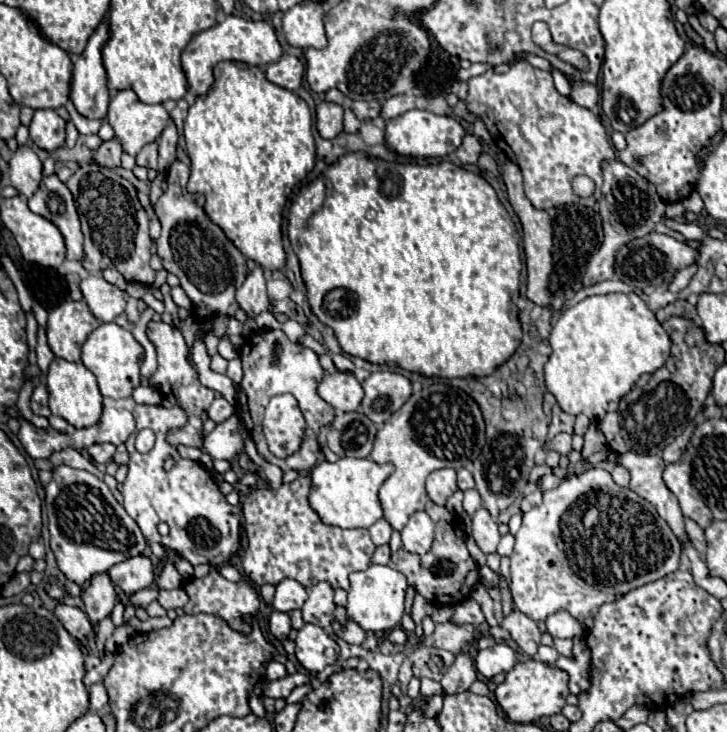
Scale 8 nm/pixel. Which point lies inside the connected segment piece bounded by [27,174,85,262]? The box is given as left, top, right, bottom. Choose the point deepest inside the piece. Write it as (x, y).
(53, 201)

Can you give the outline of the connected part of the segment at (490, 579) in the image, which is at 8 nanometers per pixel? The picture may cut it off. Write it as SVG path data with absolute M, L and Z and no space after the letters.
M486 565L479 568L479 578L481 578L481 584L485 584L487 588L497 588L499 586L499 574Z

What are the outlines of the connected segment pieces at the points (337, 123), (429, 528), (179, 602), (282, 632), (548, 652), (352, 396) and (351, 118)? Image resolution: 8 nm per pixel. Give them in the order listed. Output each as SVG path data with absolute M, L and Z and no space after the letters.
M321 102L317 106L317 122L315 122L319 134L327 140L339 136L343 132L343 108L339 104Z
M423 510L415 512L401 532L403 548L415 554L425 554L431 548L433 534L435 534L435 524L429 518L429 514Z
M177 588L177 590L159 590L157 602L165 610L169 610L169 608L183 608L183 604L187 602L187 594L181 588Z
M273 612L271 618L269 618L269 630L271 634L277 638L277 640L285 640L291 632L291 620L289 620L289 614L283 614L283 612Z
M539 646L539 652L537 652L537 658L545 664L555 664L555 660L559 658L559 652L555 648L549 648L549 646Z
M333 372L325 374L323 380L317 386L317 394L331 404L335 410L341 412L353 412L359 408L361 398L363 398L363 388L355 380L353 374L347 372Z
M345 106L345 132L357 134L359 128L361 128L361 122L355 118L355 114L349 110L349 106Z

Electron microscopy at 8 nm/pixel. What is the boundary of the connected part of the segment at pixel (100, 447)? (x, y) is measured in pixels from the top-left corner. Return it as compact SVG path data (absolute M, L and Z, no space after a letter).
M93 444L93 446L87 448L87 452L89 452L89 456L91 456L95 462L105 464L105 462L109 462L109 460L113 458L115 446L113 446L113 444Z

